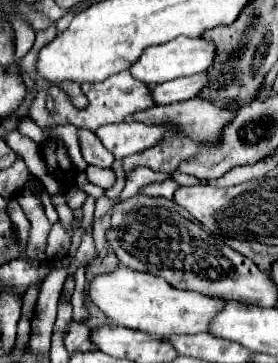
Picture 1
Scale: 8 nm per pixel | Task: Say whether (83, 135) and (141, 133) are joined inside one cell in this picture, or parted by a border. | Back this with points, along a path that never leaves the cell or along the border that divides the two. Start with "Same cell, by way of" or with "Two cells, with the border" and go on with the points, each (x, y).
Two cells, with the border (95, 132), (96, 136), (100, 139), (100, 142), (102, 142), (102, 144), (104, 144), (104, 146), (110, 152), (112, 152), (115, 159)

